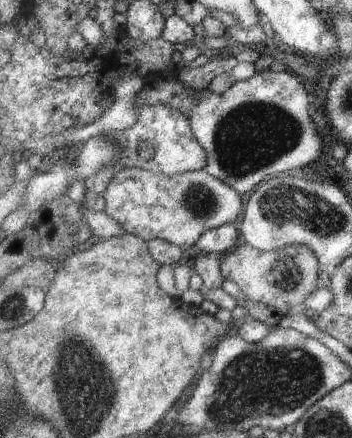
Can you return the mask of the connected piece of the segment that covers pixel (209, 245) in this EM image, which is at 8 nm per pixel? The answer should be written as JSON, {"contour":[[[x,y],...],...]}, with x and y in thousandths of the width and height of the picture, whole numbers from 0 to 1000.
{"contour":[[[670,507],[631,514],[582,530],[557,555],[548,573],[534,580],[534,591],[560,578],[574,580],[648,580],[682,557],[685,534]]]}

